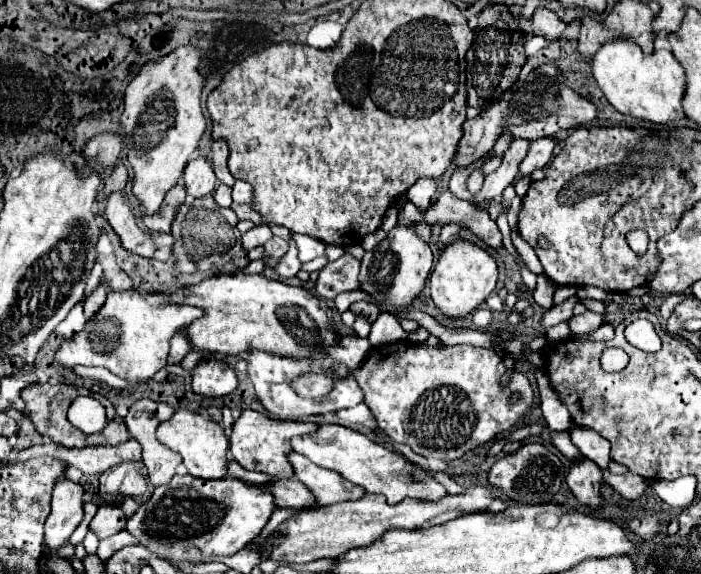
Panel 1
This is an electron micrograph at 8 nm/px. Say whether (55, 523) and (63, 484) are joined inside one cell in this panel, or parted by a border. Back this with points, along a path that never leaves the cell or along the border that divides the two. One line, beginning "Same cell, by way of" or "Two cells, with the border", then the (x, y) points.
Same cell, by way of (65, 504)

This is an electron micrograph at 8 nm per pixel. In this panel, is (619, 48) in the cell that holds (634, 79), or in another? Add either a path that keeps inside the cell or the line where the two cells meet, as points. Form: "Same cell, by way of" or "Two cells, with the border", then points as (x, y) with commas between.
Same cell, by way of (639, 75)

